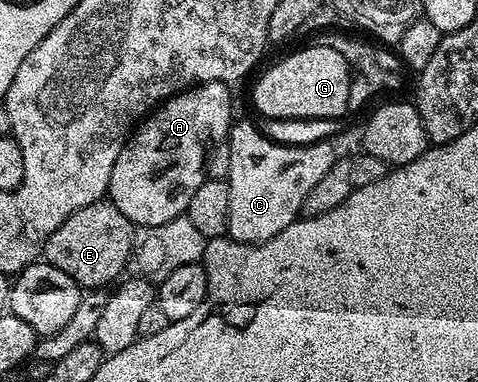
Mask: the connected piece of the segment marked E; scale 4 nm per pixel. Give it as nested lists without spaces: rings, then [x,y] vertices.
[[[111,201],[94,202],[73,212],[73,216],[49,236],[41,258],[53,264],[53,268],[61,268],[65,276],[73,276],[81,288],[103,288],[108,285],[106,282],[114,283],[120,277],[118,274],[127,270],[135,231],[136,227]]]

